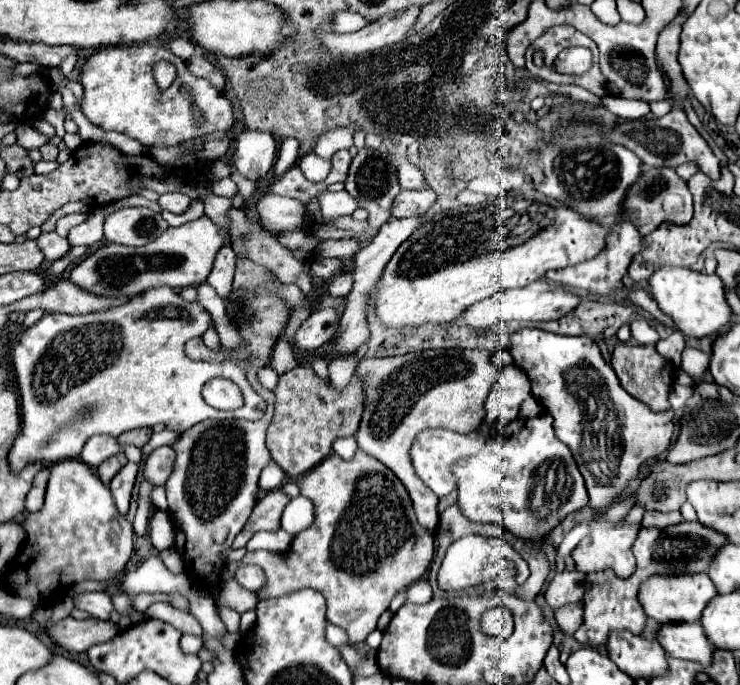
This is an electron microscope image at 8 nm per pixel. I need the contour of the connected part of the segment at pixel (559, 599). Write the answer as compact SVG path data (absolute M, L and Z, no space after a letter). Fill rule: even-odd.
M565 570L561 574L555 574L555 578L549 582L549 588L545 592L549 606L557 610L559 606L569 602L581 602L583 594L587 594L587 586L583 586L583 578L585 574L577 570L573 572Z

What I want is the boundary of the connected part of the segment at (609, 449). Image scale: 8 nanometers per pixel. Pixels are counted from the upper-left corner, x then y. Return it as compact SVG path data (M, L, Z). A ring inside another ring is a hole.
M521 328L507 344L513 344L515 364L531 378L533 398L553 416L555 436L571 450L585 478L591 506L609 506L627 482L645 472L649 460L667 450L673 436L673 410L655 414L629 396L591 338Z

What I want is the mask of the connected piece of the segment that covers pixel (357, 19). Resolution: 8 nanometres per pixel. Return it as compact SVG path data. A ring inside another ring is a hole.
M341 10L341 12L333 12L329 30L331 30L331 32L337 32L337 34L345 34L345 32L357 32L357 30L361 30L365 24L367 24L367 20L365 20L363 16Z

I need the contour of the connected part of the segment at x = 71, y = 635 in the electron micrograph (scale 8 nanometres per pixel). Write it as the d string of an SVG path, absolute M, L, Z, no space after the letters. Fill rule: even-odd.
M71 616L49 630L49 638L71 652L87 652L89 646L109 642L115 634L119 634L119 626L109 620L75 620Z

